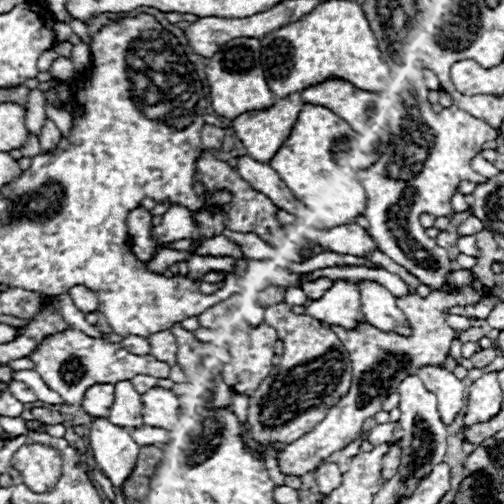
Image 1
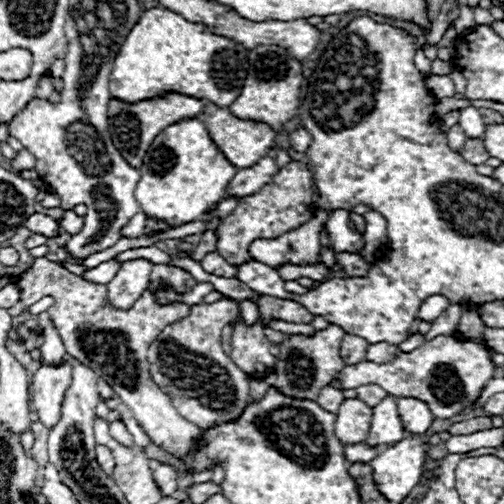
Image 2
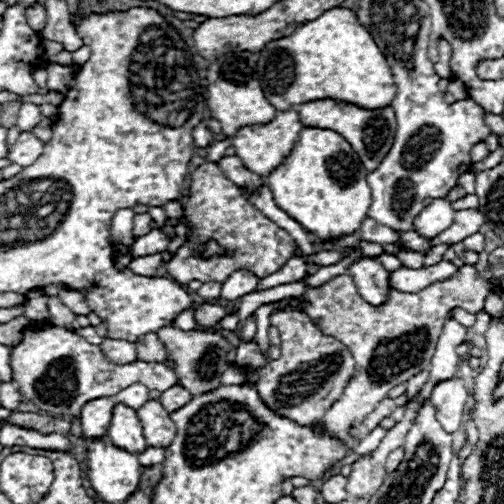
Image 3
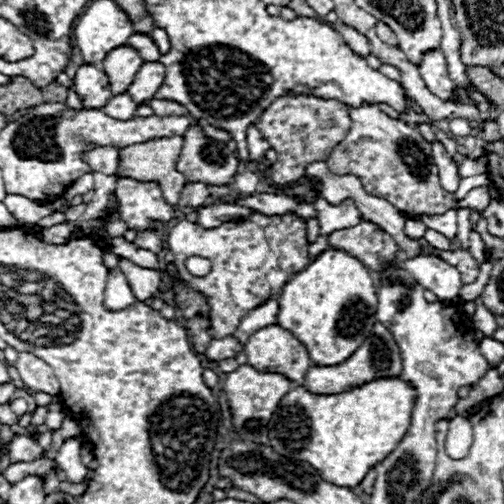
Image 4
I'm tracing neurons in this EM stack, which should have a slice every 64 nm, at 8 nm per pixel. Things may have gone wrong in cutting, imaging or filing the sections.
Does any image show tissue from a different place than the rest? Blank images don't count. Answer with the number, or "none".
none

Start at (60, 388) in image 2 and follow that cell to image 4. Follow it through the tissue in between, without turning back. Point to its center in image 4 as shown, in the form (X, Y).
(433, 72)

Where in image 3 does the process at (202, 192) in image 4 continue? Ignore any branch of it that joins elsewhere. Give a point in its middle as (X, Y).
(185, 321)

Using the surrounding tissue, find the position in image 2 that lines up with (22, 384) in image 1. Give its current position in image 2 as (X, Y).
(494, 397)

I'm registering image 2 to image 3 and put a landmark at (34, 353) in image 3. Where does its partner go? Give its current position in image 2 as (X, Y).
(477, 359)

